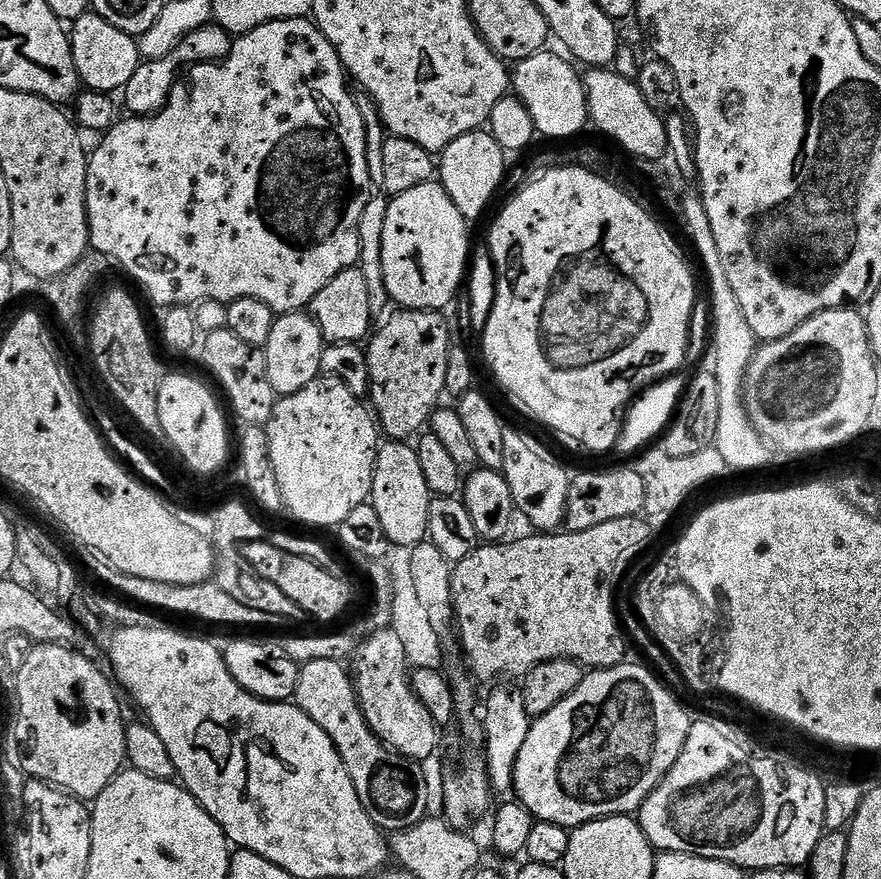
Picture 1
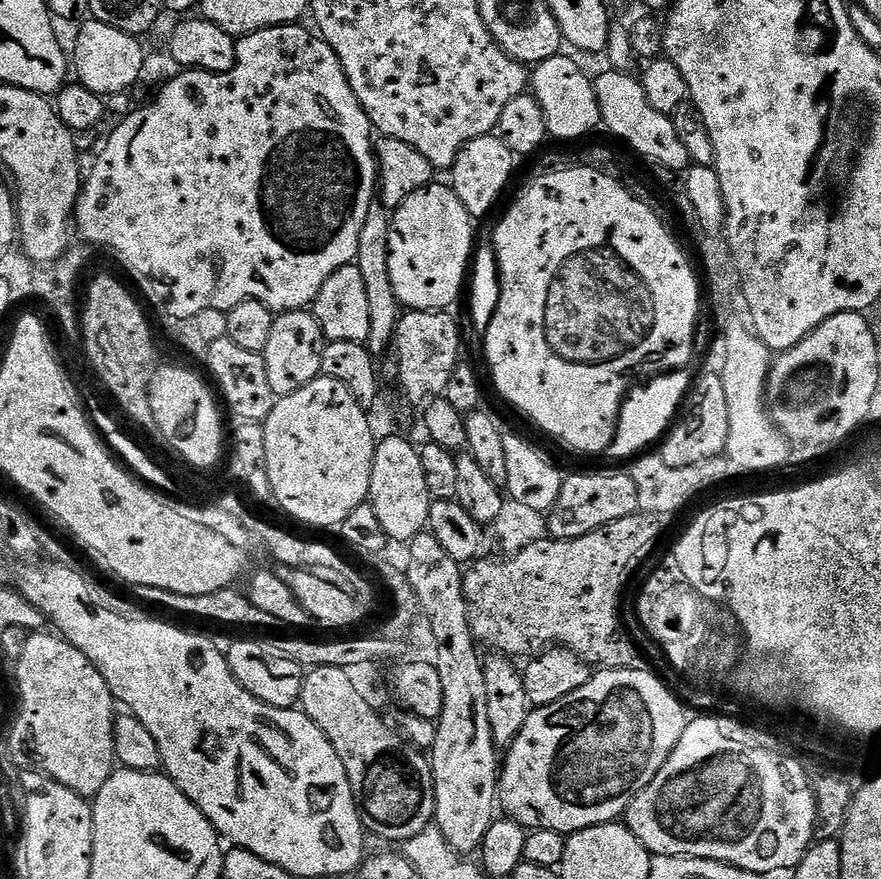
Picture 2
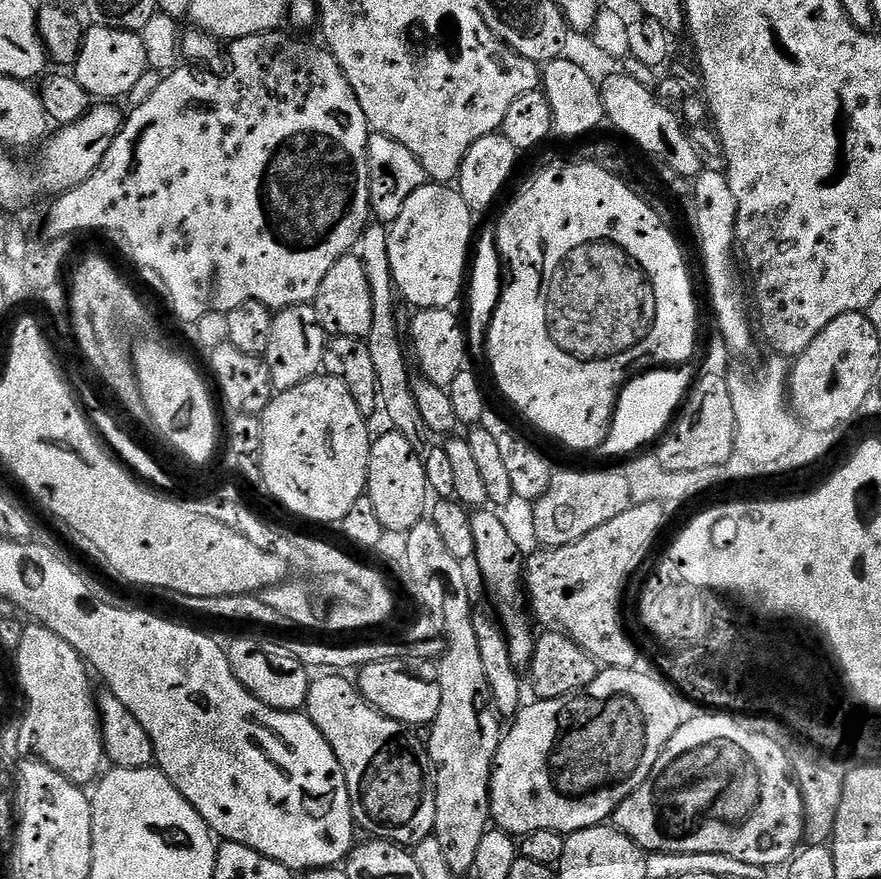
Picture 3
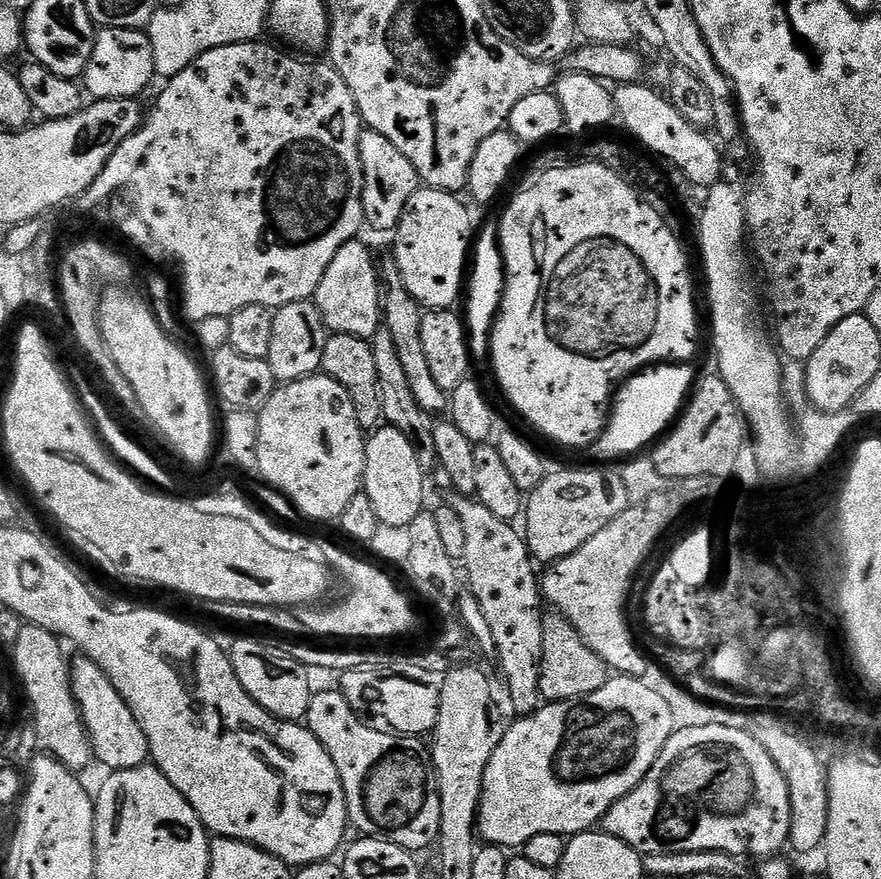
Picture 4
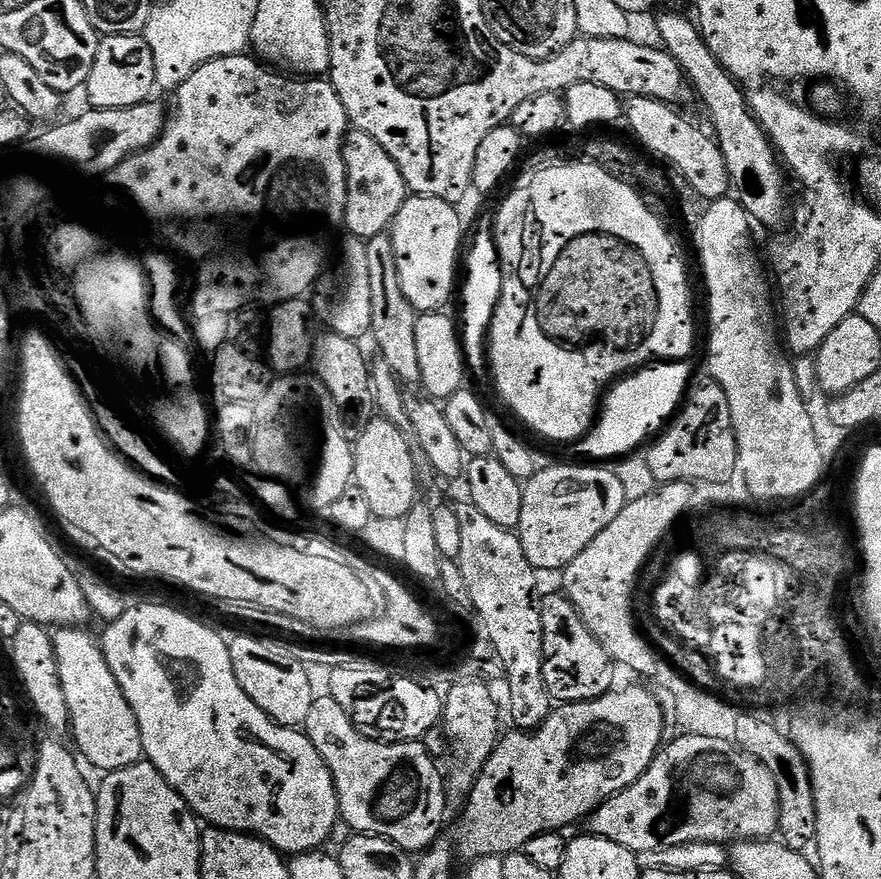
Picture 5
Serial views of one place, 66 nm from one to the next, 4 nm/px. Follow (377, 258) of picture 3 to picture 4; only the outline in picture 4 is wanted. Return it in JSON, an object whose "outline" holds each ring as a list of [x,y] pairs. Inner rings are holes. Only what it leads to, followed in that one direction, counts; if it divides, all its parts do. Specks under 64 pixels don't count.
{"outline":[[[382,326],[373,336],[371,345],[378,369],[381,415],[391,427],[405,434],[406,438],[410,438],[414,446],[414,454],[417,455],[418,466],[421,467],[425,476],[431,475],[438,466],[432,422],[428,414],[421,410],[414,399],[406,374],[403,373],[402,362],[398,359],[398,350],[395,349],[394,338],[391,337],[388,328]]]}

